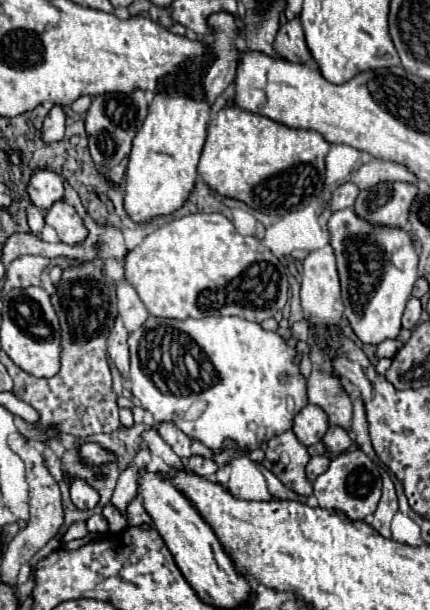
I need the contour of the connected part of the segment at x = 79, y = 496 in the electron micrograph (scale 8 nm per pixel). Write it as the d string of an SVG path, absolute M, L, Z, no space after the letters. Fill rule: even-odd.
M76 478L70 486L70 498L78 510L92 510L100 502L100 494L86 480Z

